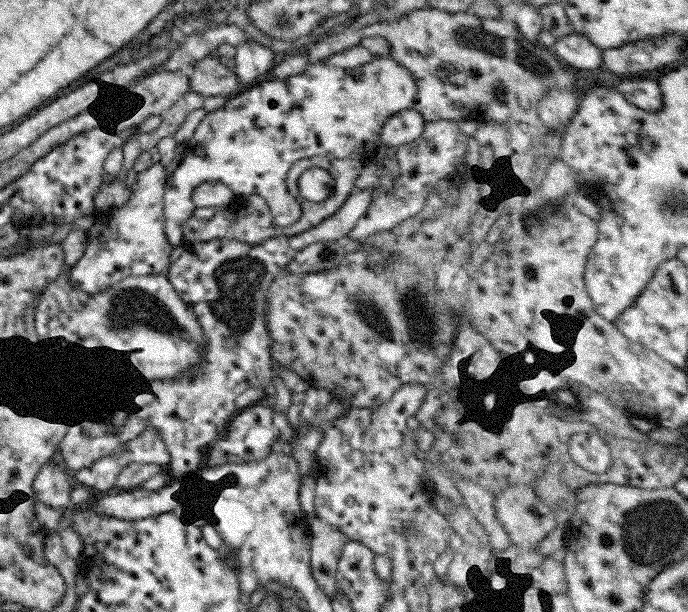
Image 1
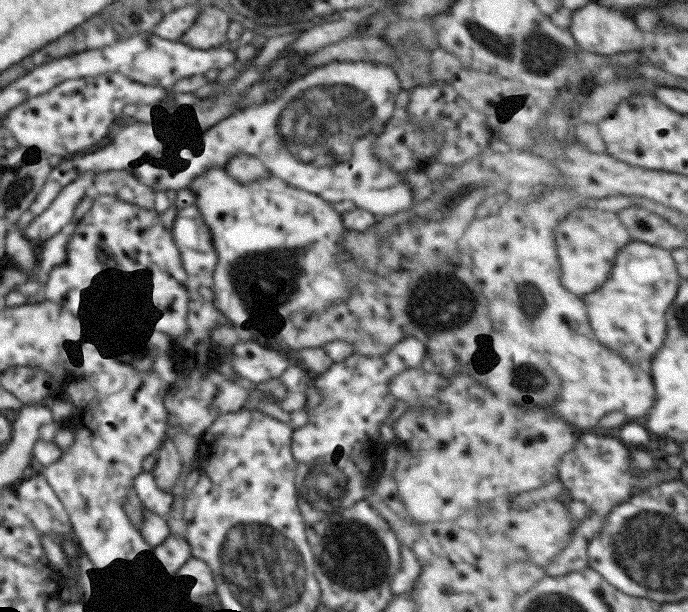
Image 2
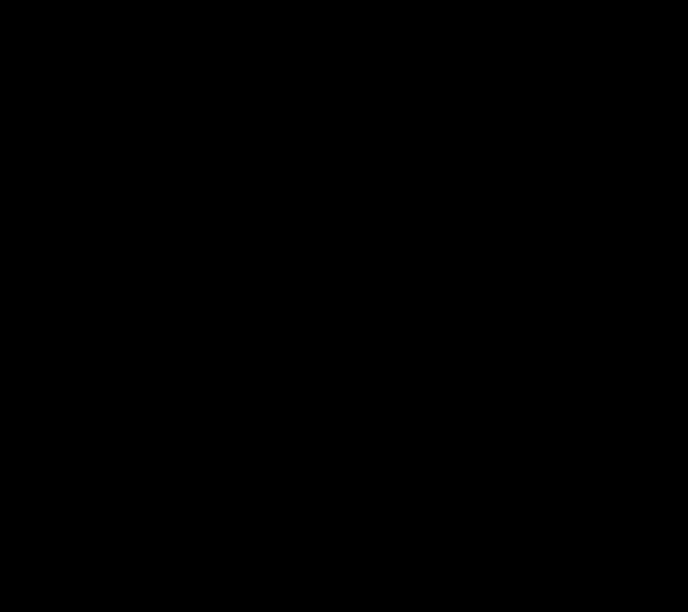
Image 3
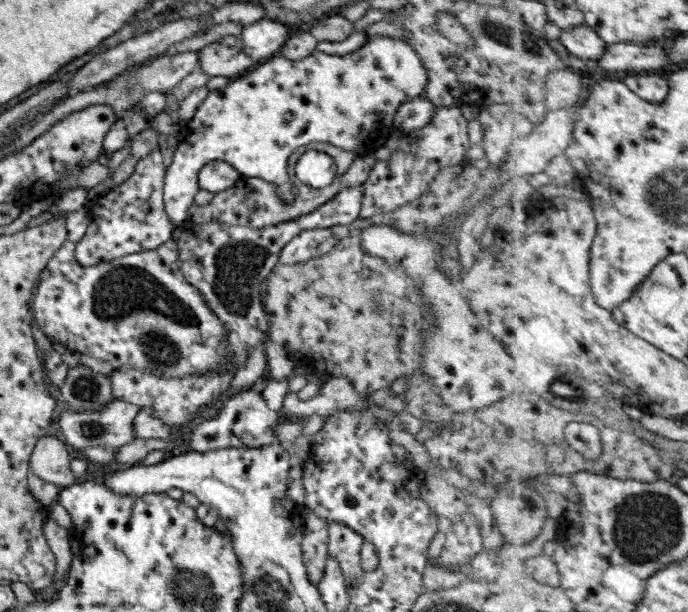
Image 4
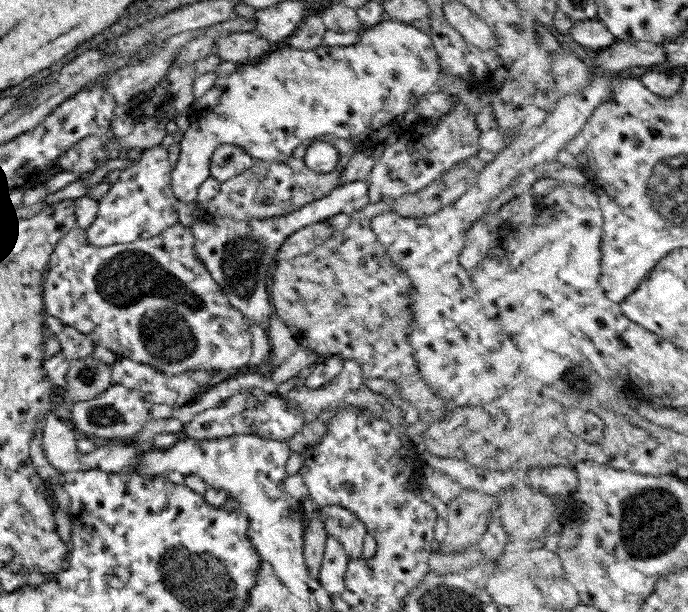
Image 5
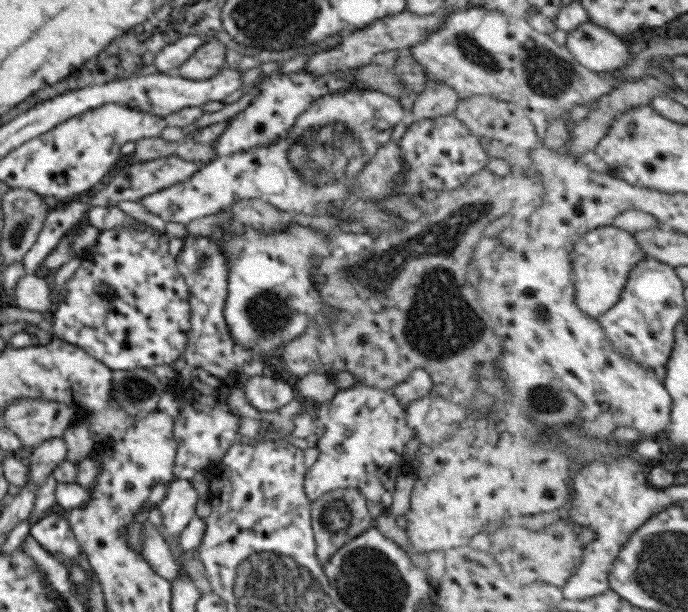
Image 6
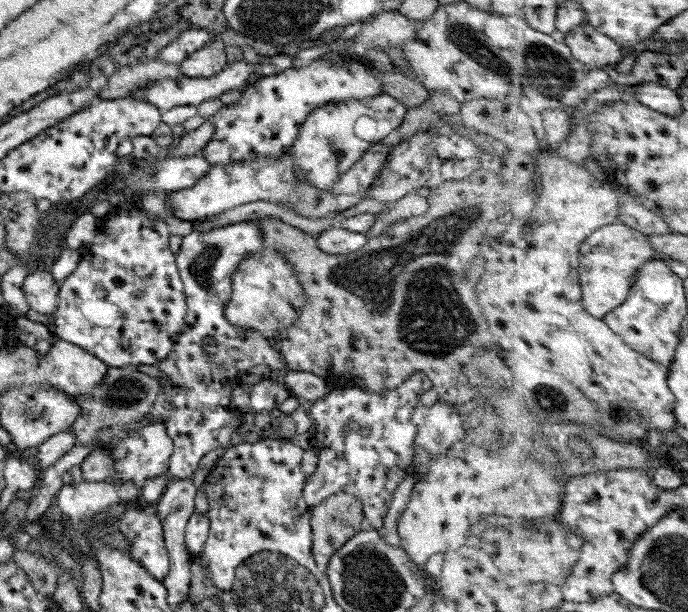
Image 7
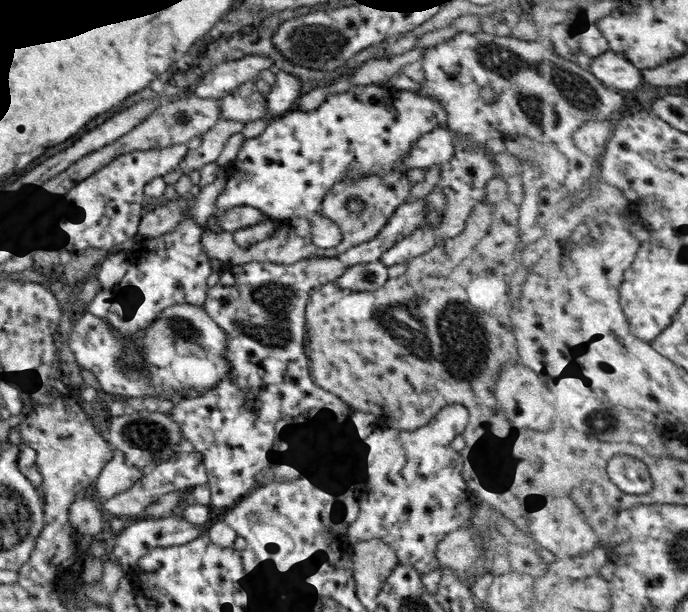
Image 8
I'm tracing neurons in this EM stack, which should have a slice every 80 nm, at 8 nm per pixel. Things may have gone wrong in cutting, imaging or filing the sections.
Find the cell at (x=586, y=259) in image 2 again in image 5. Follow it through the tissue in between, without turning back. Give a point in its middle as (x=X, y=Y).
(x=670, y=172)

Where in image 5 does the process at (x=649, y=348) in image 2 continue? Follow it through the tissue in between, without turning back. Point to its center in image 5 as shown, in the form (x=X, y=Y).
(x=675, y=300)

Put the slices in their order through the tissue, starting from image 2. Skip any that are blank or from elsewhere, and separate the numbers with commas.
2, 6, 7, 8, 1, 4, 5

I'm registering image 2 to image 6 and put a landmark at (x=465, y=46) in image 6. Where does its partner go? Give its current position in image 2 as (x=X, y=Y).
(x=468, y=22)

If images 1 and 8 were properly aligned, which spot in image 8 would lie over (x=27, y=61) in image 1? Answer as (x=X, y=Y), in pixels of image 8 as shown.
(x=62, y=86)

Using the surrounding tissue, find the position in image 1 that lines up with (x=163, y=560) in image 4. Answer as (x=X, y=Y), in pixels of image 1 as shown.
(x=171, y=579)

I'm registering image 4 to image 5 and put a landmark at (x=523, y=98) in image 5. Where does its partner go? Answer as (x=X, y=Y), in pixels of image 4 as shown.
(x=513, y=106)

